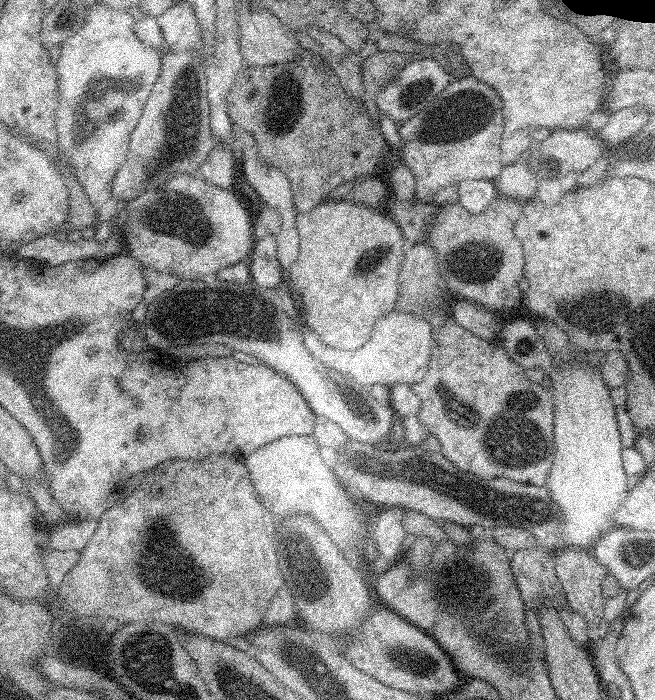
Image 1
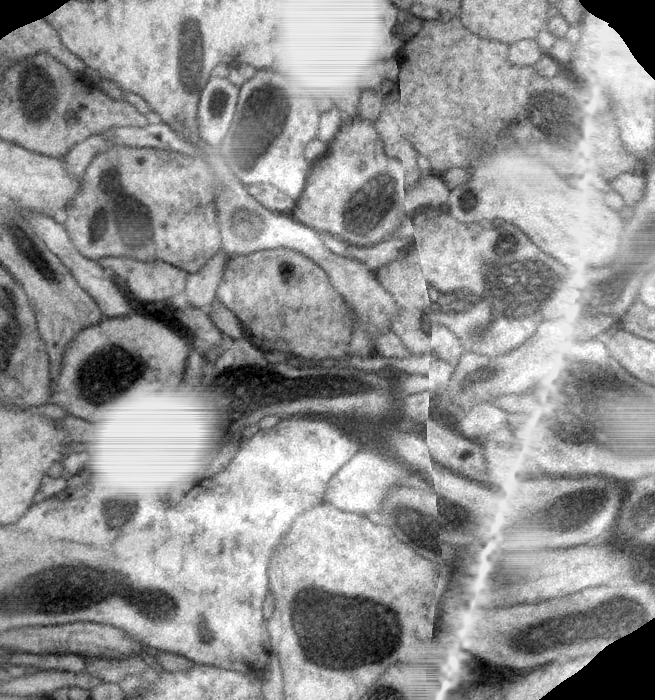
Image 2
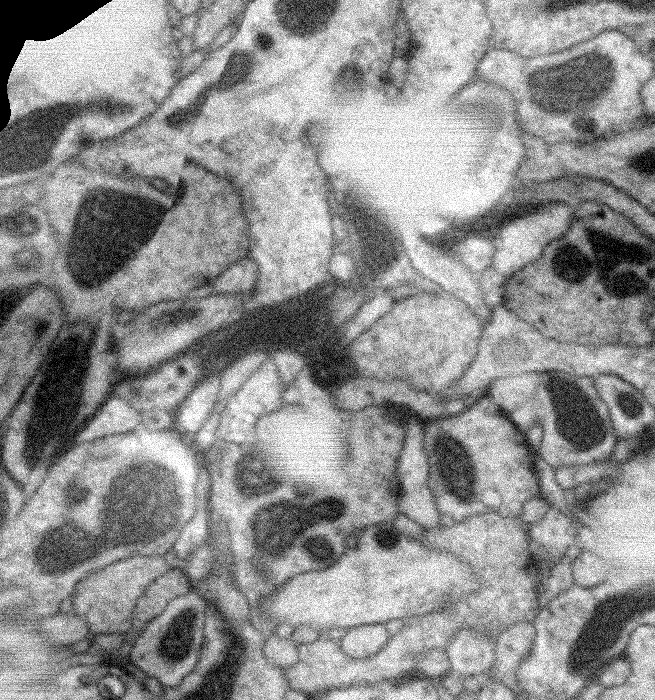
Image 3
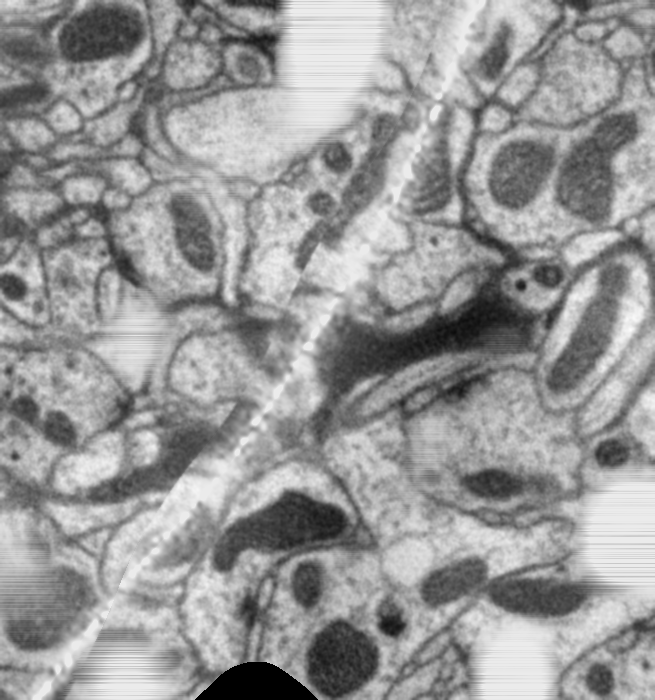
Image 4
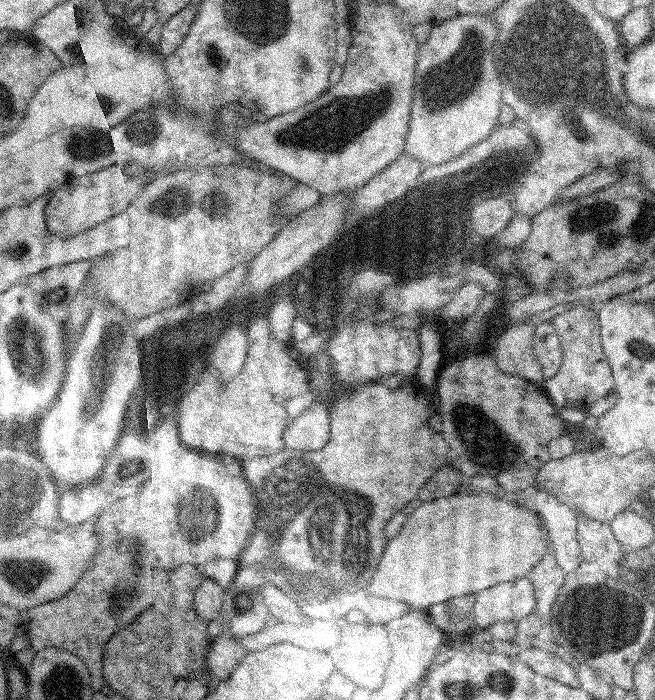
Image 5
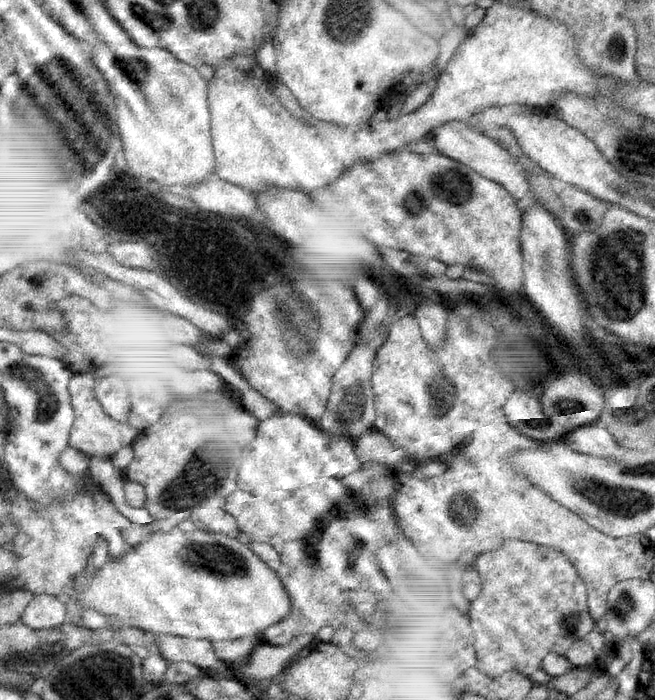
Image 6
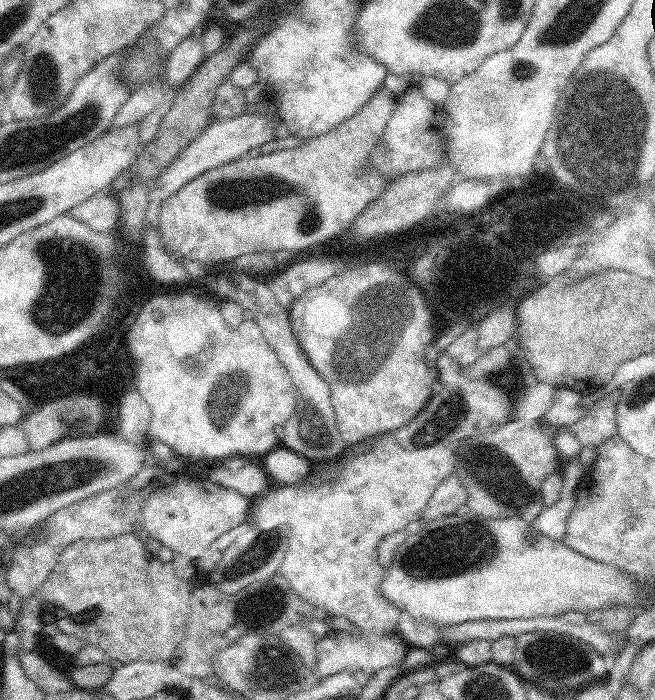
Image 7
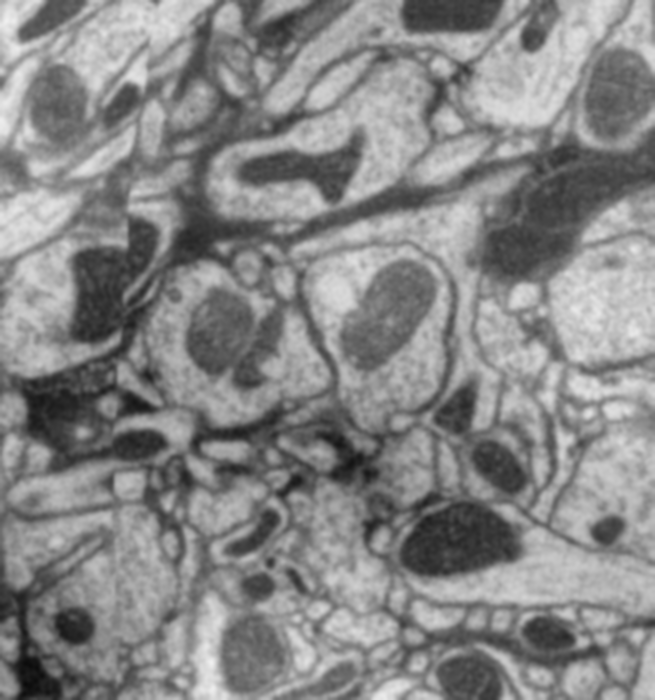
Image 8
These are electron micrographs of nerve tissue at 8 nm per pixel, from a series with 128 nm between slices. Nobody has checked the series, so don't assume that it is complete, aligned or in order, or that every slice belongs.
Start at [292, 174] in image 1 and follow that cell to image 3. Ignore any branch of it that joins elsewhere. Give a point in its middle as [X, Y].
[591, 287]

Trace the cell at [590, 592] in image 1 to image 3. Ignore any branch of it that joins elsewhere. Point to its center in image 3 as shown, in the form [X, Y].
[175, 584]

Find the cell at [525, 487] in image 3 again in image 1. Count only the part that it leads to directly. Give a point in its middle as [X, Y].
[481, 261]

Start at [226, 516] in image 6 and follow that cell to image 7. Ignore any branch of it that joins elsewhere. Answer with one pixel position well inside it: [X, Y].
[447, 499]

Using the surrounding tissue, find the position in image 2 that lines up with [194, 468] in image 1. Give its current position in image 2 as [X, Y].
[306, 550]

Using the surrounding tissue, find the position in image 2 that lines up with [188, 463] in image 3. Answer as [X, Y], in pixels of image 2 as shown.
[513, 397]

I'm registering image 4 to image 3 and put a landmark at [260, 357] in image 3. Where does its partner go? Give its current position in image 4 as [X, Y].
[415, 308]

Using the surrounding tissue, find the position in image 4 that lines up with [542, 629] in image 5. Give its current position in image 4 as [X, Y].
[169, 35]

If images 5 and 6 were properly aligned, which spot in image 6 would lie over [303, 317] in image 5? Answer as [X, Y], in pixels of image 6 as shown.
[362, 326]

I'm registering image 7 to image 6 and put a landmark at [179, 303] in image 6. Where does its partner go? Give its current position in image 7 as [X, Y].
[479, 313]

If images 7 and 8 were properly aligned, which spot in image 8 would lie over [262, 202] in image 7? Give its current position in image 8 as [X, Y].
[276, 179]

